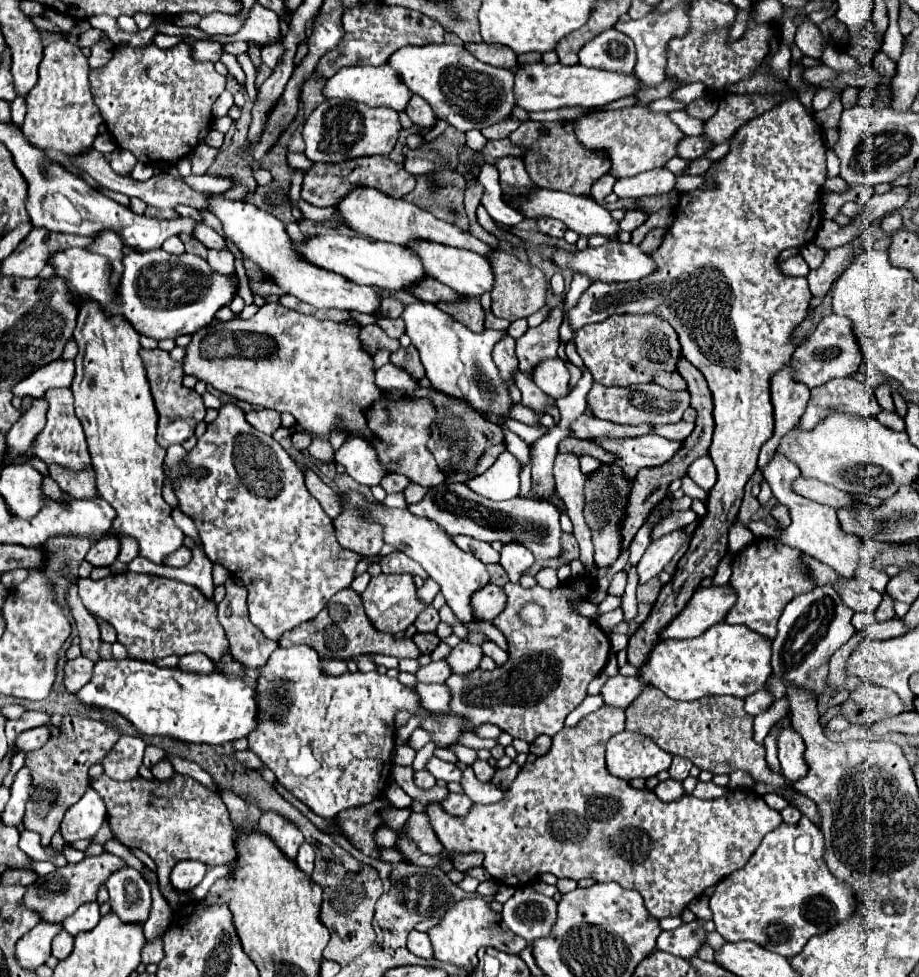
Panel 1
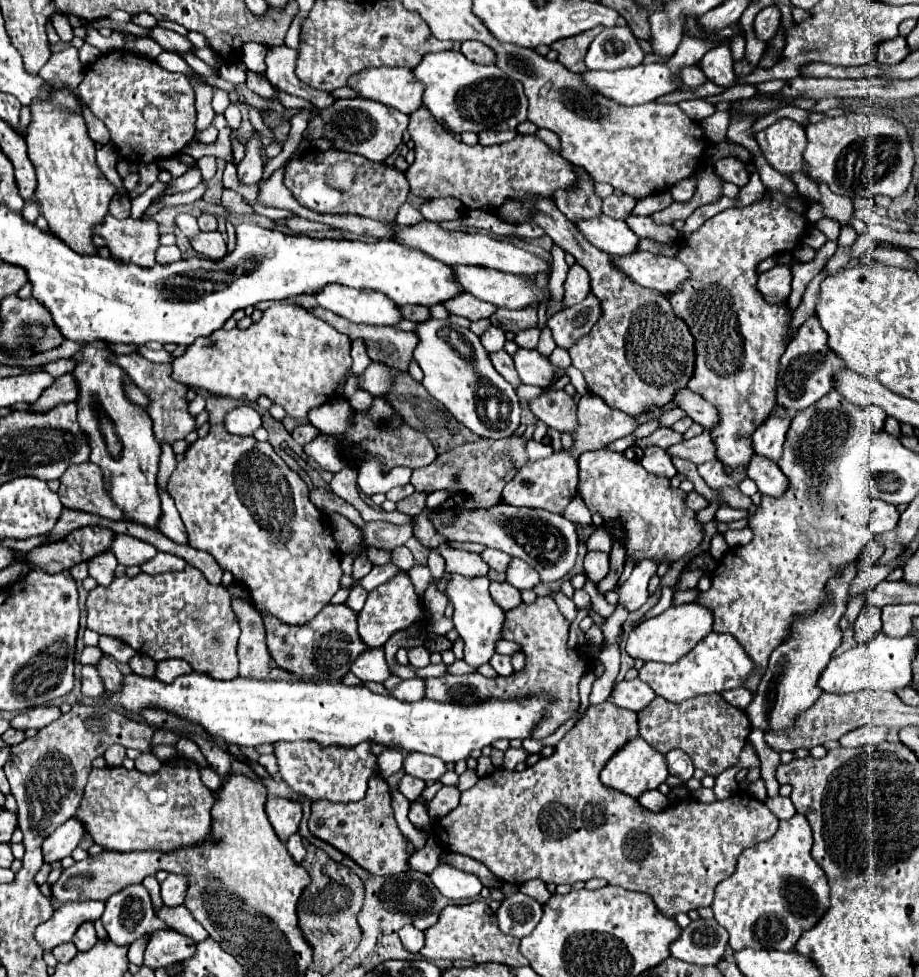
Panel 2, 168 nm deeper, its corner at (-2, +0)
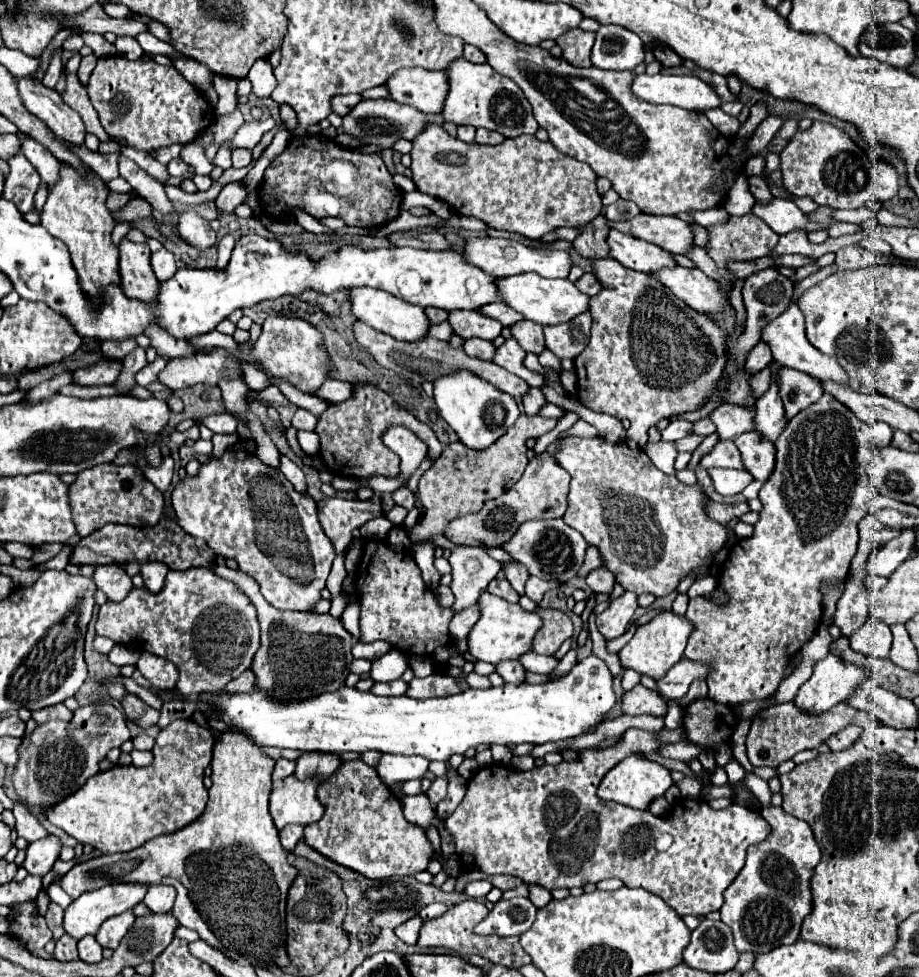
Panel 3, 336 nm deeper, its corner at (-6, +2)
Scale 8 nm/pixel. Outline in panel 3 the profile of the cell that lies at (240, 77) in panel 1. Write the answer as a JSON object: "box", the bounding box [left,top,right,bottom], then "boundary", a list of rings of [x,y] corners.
{"box":[148,20,170,42],"boundary":[[[153,20],[148,24],[148,27],[149,31],[158,39],[166,42],[170,41],[170,32],[168,31],[167,27],[164,27],[164,25],[162,25],[160,22]]]}

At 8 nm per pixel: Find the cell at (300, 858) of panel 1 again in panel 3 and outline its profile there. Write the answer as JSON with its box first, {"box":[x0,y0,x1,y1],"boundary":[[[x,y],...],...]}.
{"box":[280,825,302,853],"boundary":[[[286,825],[284,829],[280,829],[280,841],[282,841],[282,847],[292,853],[292,849],[296,847],[296,843],[300,841],[302,837],[302,825]]]}

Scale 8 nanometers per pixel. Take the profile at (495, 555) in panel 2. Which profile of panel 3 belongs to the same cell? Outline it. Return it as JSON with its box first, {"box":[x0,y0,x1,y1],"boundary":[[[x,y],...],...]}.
{"box":[504,561,530,595],"boundary":[[[516,561],[514,563],[508,563],[504,565],[504,573],[506,573],[506,579],[512,583],[512,587],[524,595],[524,585],[526,585],[526,579],[530,577],[528,575],[528,569],[524,565],[518,565]]]}

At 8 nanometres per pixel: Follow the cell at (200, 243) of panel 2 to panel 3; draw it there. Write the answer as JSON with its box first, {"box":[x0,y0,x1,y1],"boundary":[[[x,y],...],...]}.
{"box":[178,211,216,251],"boundary":[[[196,211],[178,213],[178,229],[194,249],[204,251],[216,245],[216,233],[210,229],[208,221],[202,219]]]}

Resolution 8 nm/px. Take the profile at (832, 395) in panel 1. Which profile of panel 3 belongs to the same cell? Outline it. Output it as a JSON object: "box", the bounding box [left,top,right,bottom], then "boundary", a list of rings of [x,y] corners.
{"box":[684,393,894,705],"boundary":[[[826,393],[806,411],[792,417],[782,435],[774,441],[776,467],[760,491],[760,501],[764,505],[760,511],[760,521],[754,525],[752,537],[740,539],[730,549],[724,569],[718,577],[718,585],[726,591],[730,601],[726,605],[714,605],[708,599],[696,597],[690,599],[684,615],[692,623],[684,657],[710,667],[706,677],[708,699],[722,705],[738,705],[746,701],[762,701],[778,689],[786,663],[816,633],[822,621],[820,585],[824,581],[844,579],[858,549],[858,521],[868,509],[864,499],[852,497],[856,491],[870,491],[870,477],[866,463],[856,459],[856,449],[888,447],[892,435],[894,431],[890,425],[868,425],[858,421],[850,409]]]}

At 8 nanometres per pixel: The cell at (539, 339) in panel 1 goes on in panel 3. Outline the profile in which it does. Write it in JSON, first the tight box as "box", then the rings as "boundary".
{"box":[576,273,602,297],"boundary":[[[584,273],[584,275],[576,281],[576,285],[578,285],[578,289],[580,289],[582,293],[586,293],[588,297],[594,297],[594,295],[600,293],[600,289],[602,289],[600,281],[598,281],[592,273]]]}

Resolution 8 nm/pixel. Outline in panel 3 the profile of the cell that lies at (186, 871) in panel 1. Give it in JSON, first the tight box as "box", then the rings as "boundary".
{"box":[144,885,176,913],"boundary":[[[152,885],[144,897],[144,905],[152,911],[152,913],[168,913],[174,905],[176,899],[176,891],[174,887],[168,885]]]}

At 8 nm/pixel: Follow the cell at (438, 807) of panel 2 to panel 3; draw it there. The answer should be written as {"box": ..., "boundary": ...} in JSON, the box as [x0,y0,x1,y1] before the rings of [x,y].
{"box":[426,777,446,805],"boundary":[[[436,777],[434,781],[432,781],[432,785],[430,785],[430,789],[426,791],[426,797],[430,799],[430,803],[432,805],[436,805],[436,803],[440,803],[444,797],[446,797],[446,779],[444,777]]]}

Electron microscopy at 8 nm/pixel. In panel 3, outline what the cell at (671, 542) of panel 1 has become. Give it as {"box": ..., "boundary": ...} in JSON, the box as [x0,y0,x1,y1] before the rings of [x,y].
{"box":[596,593,638,641],"boundary":[[[624,593],[616,601],[612,601],[604,613],[596,615],[596,627],[598,627],[600,635],[606,641],[624,635],[624,631],[628,629],[628,623],[632,621],[636,607],[638,607],[636,593]]]}

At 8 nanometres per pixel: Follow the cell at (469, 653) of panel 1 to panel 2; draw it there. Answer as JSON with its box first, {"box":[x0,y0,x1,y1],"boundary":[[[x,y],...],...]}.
{"box":[446,573,504,669],"boundary":[[[446,573],[446,577],[446,597],[454,605],[454,629],[464,639],[464,661],[478,669],[494,655],[494,645],[500,639],[500,629],[504,623],[504,611],[490,597],[488,577],[464,577],[458,573]]]}

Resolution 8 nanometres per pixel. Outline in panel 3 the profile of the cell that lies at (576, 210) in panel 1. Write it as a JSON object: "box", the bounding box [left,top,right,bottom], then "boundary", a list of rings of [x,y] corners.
{"box":[608,229,676,273],"boundary":[[[614,229],[608,235],[608,245],[610,245],[610,257],[632,271],[656,273],[664,267],[676,265],[674,257],[670,253],[666,253],[664,249],[660,249],[658,245],[638,241],[636,237],[624,235]]]}

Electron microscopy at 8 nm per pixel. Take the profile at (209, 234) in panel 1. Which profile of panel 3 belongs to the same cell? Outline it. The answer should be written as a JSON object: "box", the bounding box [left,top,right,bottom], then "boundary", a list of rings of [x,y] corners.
{"box":[118,153,172,215],"boundary":[[[122,153],[118,155],[118,169],[120,169],[120,177],[124,177],[132,189],[144,197],[156,211],[170,215],[172,213],[172,203],[164,201],[164,185],[158,183],[156,179],[152,179],[146,171],[142,171],[132,159],[124,157]]]}

